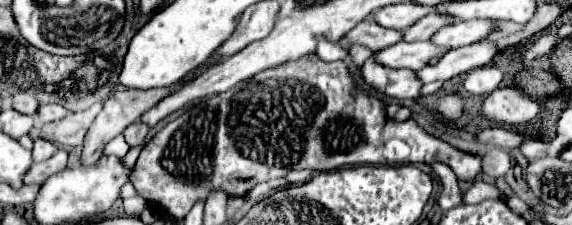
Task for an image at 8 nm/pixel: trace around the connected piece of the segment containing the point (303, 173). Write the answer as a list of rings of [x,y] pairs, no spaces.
[[[291,169],[286,175],[286,179],[292,185],[296,186],[298,184],[299,186],[310,181],[310,179],[312,178],[311,174],[312,174],[312,171],[310,170]]]

